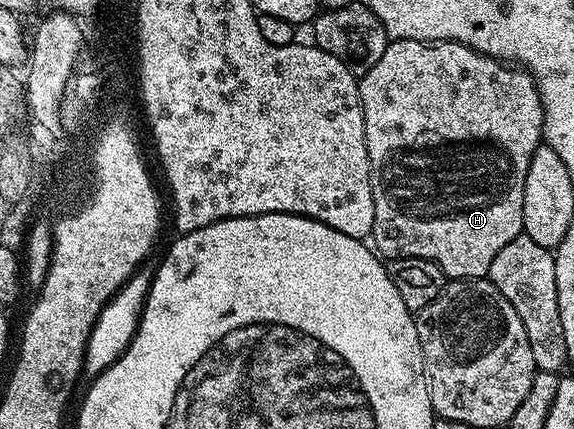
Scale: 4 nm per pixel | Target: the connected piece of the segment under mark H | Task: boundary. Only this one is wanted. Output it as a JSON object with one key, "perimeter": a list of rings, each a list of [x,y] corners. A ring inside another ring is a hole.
{"perimeter":[[[391,40],[384,55],[358,83],[358,94],[362,100],[364,115],[364,135],[370,160],[370,182],[374,200],[374,231],[372,245],[383,258],[401,259],[415,257],[428,259],[441,267],[447,278],[459,281],[482,279],[489,274],[492,259],[500,255],[503,247],[508,247],[512,239],[523,236],[522,220],[524,219],[524,179],[528,179],[528,163],[532,155],[543,144],[542,124],[544,107],[540,103],[540,91],[534,77],[521,67],[476,51],[471,45],[461,45],[458,41],[399,41]]]}

